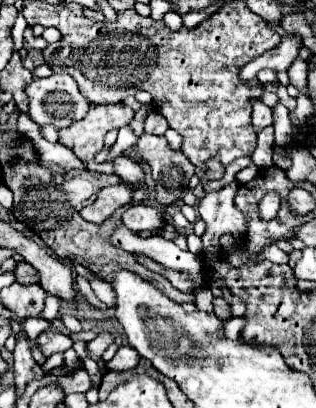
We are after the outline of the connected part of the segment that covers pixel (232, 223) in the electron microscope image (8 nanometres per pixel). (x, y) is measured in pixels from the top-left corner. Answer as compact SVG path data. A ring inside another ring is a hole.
M238 182L224 186L218 192L206 194L200 200L200 218L206 222L206 232L202 236L202 254L220 252L220 236L228 232L240 232L240 240L246 236L248 218L234 206L234 194Z

